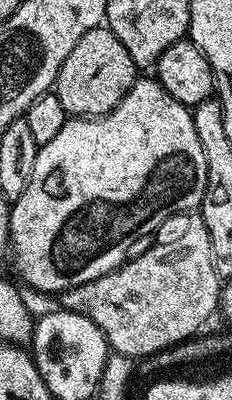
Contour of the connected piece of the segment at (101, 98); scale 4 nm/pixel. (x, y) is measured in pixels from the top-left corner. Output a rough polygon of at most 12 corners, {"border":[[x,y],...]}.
{"border":[[107,25],[54,77],[68,117],[107,115],[138,68]]}

